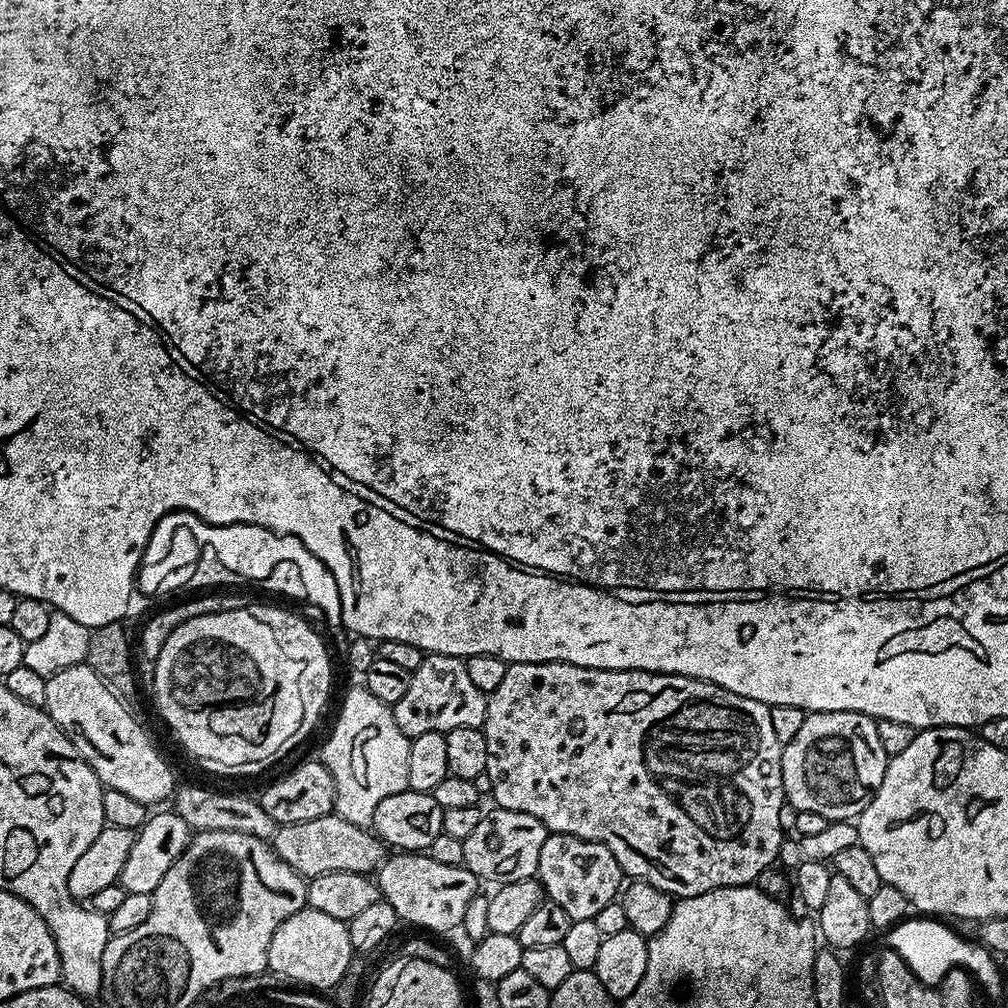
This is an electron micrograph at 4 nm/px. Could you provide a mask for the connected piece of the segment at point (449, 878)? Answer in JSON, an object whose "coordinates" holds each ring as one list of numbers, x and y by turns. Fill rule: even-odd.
{"coordinates":[[426,854,392,855,378,869,378,887,381,897,394,906,397,917,429,933,459,929,464,923,466,906,478,894,478,878,474,873,463,866,442,866,442,862,434,862]]}

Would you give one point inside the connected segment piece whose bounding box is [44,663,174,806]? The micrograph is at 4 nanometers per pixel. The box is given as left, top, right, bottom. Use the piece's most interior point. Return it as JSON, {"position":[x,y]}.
{"position":[107,737]}

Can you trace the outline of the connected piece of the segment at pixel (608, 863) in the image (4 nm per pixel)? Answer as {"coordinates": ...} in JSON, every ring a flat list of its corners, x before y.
{"coordinates":[[554,832,548,835,546,842,542,842,542,854,538,854,538,866,536,876,539,879,540,887,544,889,544,895,549,901,562,910,573,920,594,920,600,910,605,909,621,895,622,883,625,879,624,871,618,866,618,858,610,854,605,844,599,844,593,840,583,840,577,836,567,836,561,832]]}

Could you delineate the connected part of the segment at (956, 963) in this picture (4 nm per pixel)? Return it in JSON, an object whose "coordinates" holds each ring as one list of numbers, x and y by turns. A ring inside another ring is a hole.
{"coordinates":[[909,918,897,924,887,933,887,944,894,952,906,961,908,968,924,984,934,986,943,980,946,973,954,968,963,968,984,986,985,992,992,998,1002,994,1002,980,991,951,983,945,973,941,966,941,954,931,942,925,941,921,932,918]]}

